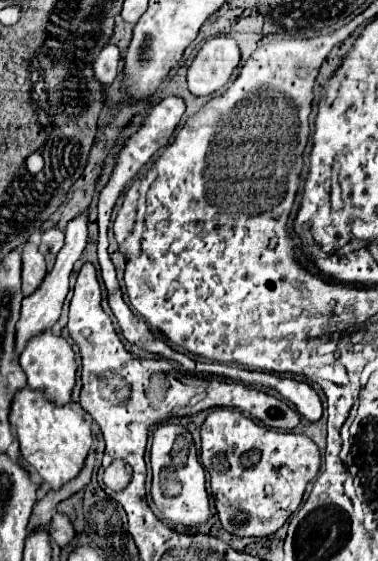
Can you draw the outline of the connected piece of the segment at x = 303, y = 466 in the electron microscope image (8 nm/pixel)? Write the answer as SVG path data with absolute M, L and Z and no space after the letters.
M216 408L204 420L200 458L212 478L212 496L222 528L234 536L268 536L282 528L292 512L300 506L308 482L320 470L318 446L308 436L266 430L242 416L238 410L230 408Z

